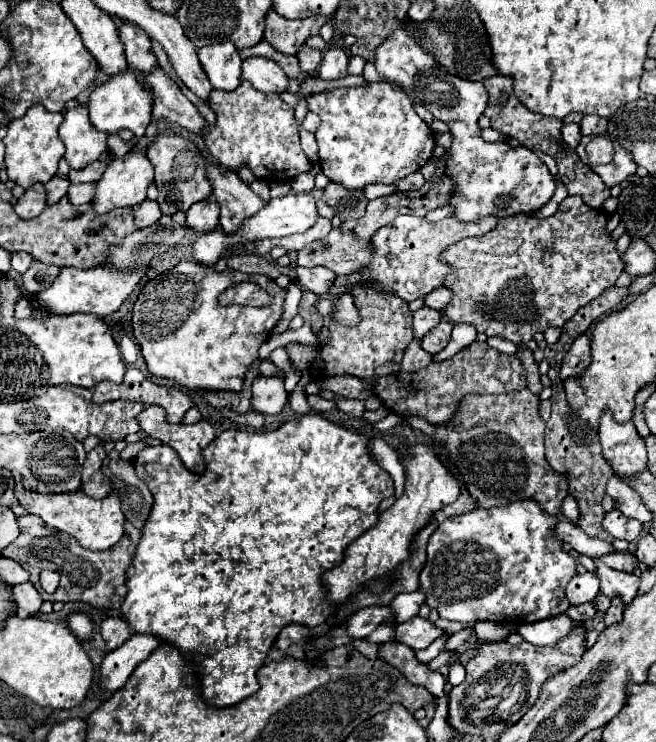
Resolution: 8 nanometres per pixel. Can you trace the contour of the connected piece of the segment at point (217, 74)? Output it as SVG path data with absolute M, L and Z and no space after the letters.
M233 42L213 44L199 50L201 66L213 88L231 92L241 82L241 58Z

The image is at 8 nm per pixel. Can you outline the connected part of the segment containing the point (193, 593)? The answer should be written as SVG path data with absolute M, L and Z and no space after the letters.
M305 414L297 420L285 422L277 430L257 430L257 432L247 432L247 430L225 430L221 432L205 450L205 472L195 474L189 472L177 452L169 444L159 444L159 446L147 446L143 448L137 458L133 460L133 466L141 480L147 482L149 490L153 492L155 506L151 510L151 516L141 532L141 542L135 550L133 558L133 572L127 580L127 596L121 606L121 614L127 618L129 626L137 634L155 634L165 642L171 642L177 646L183 654L199 654L193 656L197 660L197 674L201 676L201 692L207 704L211 706L233 706L251 694L259 690L257 682L257 670L263 666L269 648L273 646L275 638L279 632L289 626L289 624L303 624L307 628L315 628L327 620L327 616L333 614L333 602L327 598L327 588L321 582L321 576L341 564L343 560L343 550L347 544L351 544L355 538L365 534L369 528L377 524L377 506L383 498L393 496L393 478L371 458L369 452L369 440L361 434L349 432L321 414Z

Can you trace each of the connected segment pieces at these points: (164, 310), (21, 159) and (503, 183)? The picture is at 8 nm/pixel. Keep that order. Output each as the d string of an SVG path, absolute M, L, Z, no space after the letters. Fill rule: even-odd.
M183 260L141 288L132 310L133 336L141 346L151 374L171 378L189 390L239 392L249 364L257 358L259 346L269 338L269 332L283 314L285 294L285 288L279 288L263 274L243 274L231 268L217 272L213 266ZM237 282L257 282L275 298L275 304L265 308L221 306L217 302L219 294Z
M33 106L23 118L11 120L7 124L7 136L3 138L3 144L5 144L5 166L9 180L27 190L35 182L45 184L55 176L57 162L65 154L65 144L59 138L61 122L63 122L61 112L49 112L43 106Z
M407 18L377 48L375 66L381 76L391 82L397 82L413 104L425 106L437 120L459 120L459 128L451 128L451 160L445 166L445 174L449 174L457 184L457 192L449 202L451 206L455 206L455 216L459 220L471 222L489 214L501 218L519 212L527 214L539 210L553 196L555 190L555 182L549 168L533 150L525 146L513 148L506 142L489 143L479 136L481 128L477 126L477 120L487 108L489 100L483 82L469 82L449 74L445 66L437 64L435 56L421 46L423 36L425 32L417 28L413 20Z

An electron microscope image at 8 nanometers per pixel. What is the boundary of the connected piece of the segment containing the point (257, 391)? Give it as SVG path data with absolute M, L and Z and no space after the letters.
M257 376L251 392L253 392L251 406L253 406L253 410L257 410L261 414L281 414L283 406L287 404L287 400L285 400L287 392L283 388L281 378Z

